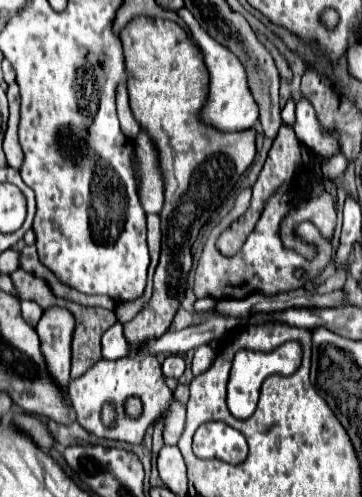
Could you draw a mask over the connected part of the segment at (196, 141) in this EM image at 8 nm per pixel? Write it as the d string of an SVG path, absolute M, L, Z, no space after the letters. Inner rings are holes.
M148 16L132 18L122 28L120 42L128 74L126 86L130 108L158 152L164 178L164 208L160 212L162 250L154 274L154 294L134 320L122 324L126 342L132 352L138 352L144 342L168 332L186 296L186 278L192 268L192 244L210 214L222 204L236 180L252 164L256 144L254 130L222 134L206 128L206 124L198 124L198 108L202 108L202 100L206 100L206 66L202 64L202 52L176 22Z

